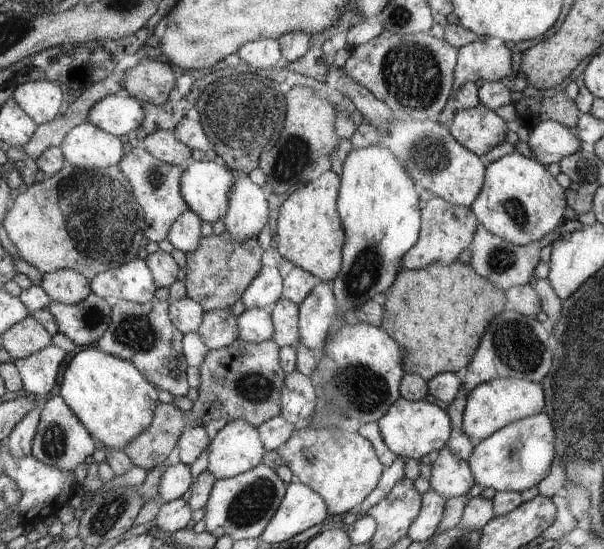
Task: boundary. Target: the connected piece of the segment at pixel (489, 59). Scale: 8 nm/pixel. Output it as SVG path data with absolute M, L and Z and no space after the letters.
M475 41L462 46L459 51L460 57L454 70L458 89L471 81L492 83L513 74L512 50L501 41Z

